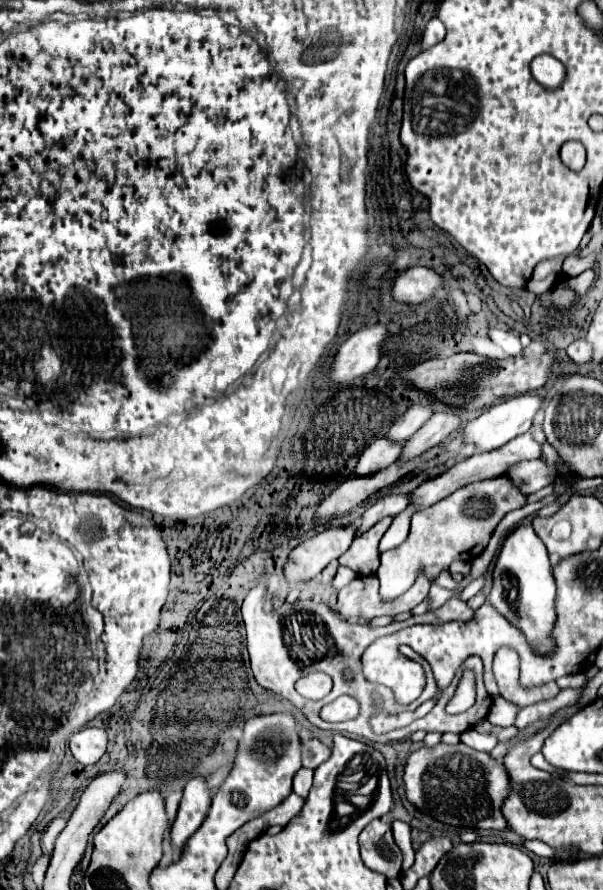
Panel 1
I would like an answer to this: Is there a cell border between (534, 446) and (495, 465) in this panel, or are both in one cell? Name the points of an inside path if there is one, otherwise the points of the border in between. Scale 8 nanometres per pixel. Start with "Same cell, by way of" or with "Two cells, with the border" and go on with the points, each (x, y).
Same cell, by way of (511, 457)

